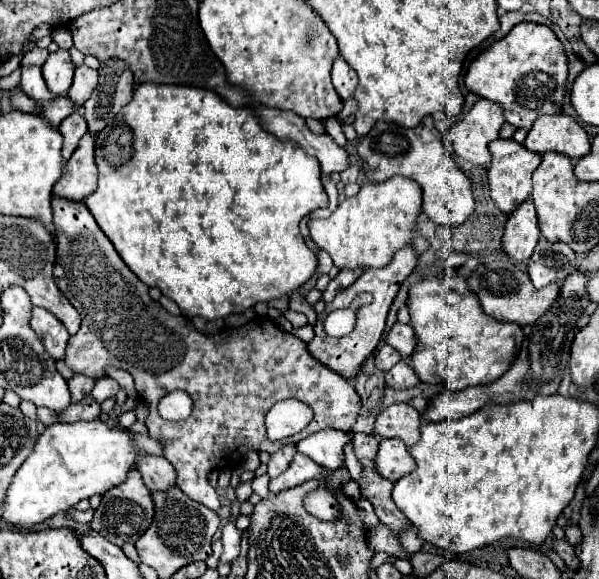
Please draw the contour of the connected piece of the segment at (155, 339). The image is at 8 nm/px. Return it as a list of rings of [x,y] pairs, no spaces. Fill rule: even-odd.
[[[53,198],[53,224],[57,234],[57,264],[55,264],[55,282],[61,288],[61,292],[67,296],[67,300],[77,308],[81,314],[81,328],[77,336],[69,338],[67,344],[67,356],[65,364],[79,374],[85,374],[89,378],[103,378],[105,368],[113,366],[119,370],[127,370],[133,380],[139,396],[149,406],[149,418],[147,418],[147,430],[153,440],[157,440],[163,448],[163,456],[175,466],[177,470],[177,486],[195,502],[201,502],[203,506],[211,508],[213,512],[219,512],[221,502],[215,488],[209,484],[209,472],[217,468],[233,468],[241,466],[241,458],[255,450],[255,452],[277,452],[285,444],[297,444],[311,432],[323,430],[323,428],[335,428],[349,432],[357,420],[361,398],[355,392],[349,378],[341,378],[335,370],[323,366],[319,360],[315,360],[307,344],[295,338],[293,334],[281,332],[273,320],[269,318],[257,318],[241,328],[229,330],[223,338],[209,338],[201,332],[193,330],[193,324],[185,316],[171,316],[161,308],[159,302],[151,300],[149,288],[131,272],[127,270],[125,262],[115,252],[109,238],[101,232],[95,218],[89,214],[87,206],[73,206],[73,202],[61,202],[61,198]],[[171,390],[185,390],[193,398],[193,412],[183,422],[169,422],[163,420],[157,414],[159,400],[169,394]],[[285,398],[295,398],[305,404],[309,404],[315,412],[315,418],[303,432],[279,440],[269,442],[265,436],[265,414],[267,410]]]

